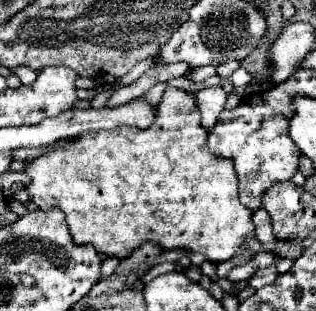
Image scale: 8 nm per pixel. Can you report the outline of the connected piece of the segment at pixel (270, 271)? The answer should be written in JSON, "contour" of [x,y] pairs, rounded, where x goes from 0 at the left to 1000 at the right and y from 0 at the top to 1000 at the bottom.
{"contour":[[[848,855],[848,862],[816,868],[816,875],[791,894],[791,920],[797,920],[797,926],[835,926],[835,920],[861,913],[873,894],[880,894],[873,855]]]}

